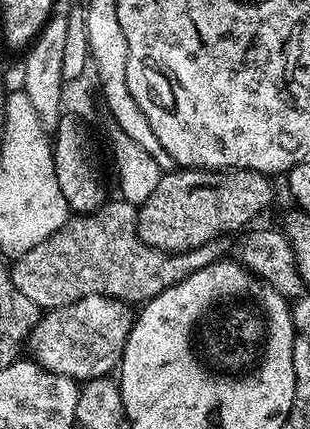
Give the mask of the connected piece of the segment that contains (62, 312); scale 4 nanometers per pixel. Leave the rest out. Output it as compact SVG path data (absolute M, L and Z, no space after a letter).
M86 296L76 304L44 311L40 320L35 323L34 330L27 335L26 351L36 364L55 374L68 376L76 382L86 382L98 376L114 373L118 369L119 359L123 357L131 325L135 323L136 313L133 308L131 312L131 308L130 303L117 300L114 296Z

